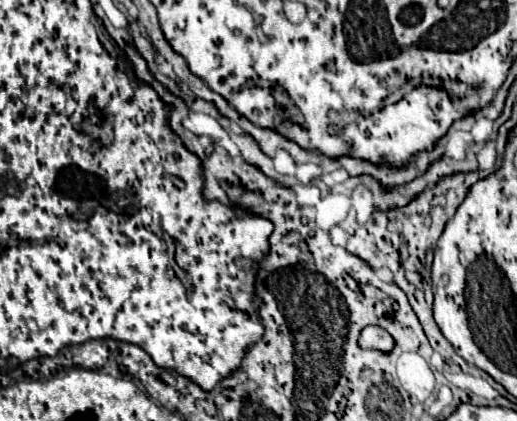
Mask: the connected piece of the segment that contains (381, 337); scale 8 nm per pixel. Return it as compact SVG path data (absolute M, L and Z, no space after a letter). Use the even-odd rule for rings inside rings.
M371 325L371 327L365 327L365 329L361 331L359 345L361 345L363 349L377 349L377 351L381 351L381 353L391 353L395 341L393 341L393 337L389 337L389 333L387 333L385 329Z

